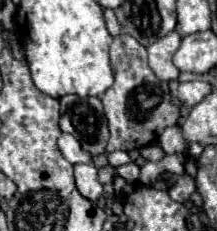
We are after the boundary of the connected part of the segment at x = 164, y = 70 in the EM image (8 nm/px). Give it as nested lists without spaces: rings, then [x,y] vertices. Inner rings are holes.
[[[173,30],[167,36],[159,38],[151,46],[147,46],[149,52],[149,68],[155,72],[159,80],[177,80],[179,70],[173,64],[173,52],[177,52],[181,44],[181,36]]]

